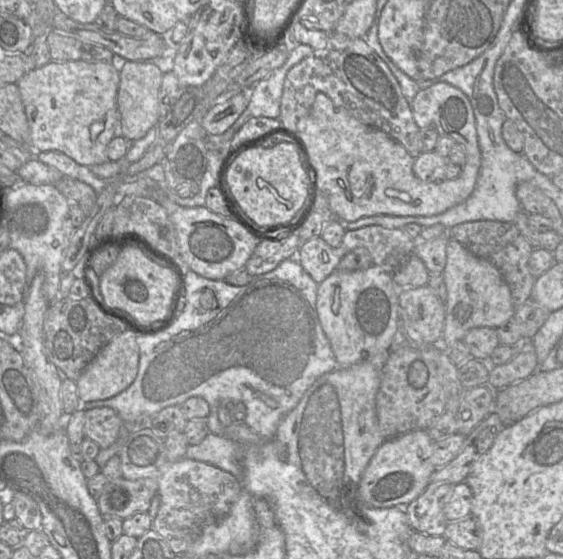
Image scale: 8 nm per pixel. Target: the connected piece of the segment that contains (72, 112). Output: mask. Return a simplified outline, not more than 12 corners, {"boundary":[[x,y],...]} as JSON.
{"boundary":[[50,61],[16,84],[28,148],[85,166],[120,135],[119,62]]}

